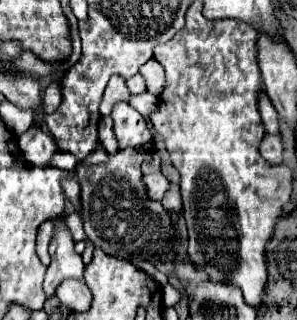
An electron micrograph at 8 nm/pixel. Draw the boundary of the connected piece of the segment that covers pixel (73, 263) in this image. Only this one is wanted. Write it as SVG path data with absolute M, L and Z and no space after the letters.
M54 219L54 223L56 223L56 235L50 243L52 263L48 265L44 279L44 291L48 297L54 295L58 283L62 283L64 279L82 279L86 269L82 257L74 251L74 239L70 239L70 233L66 231L62 219Z

